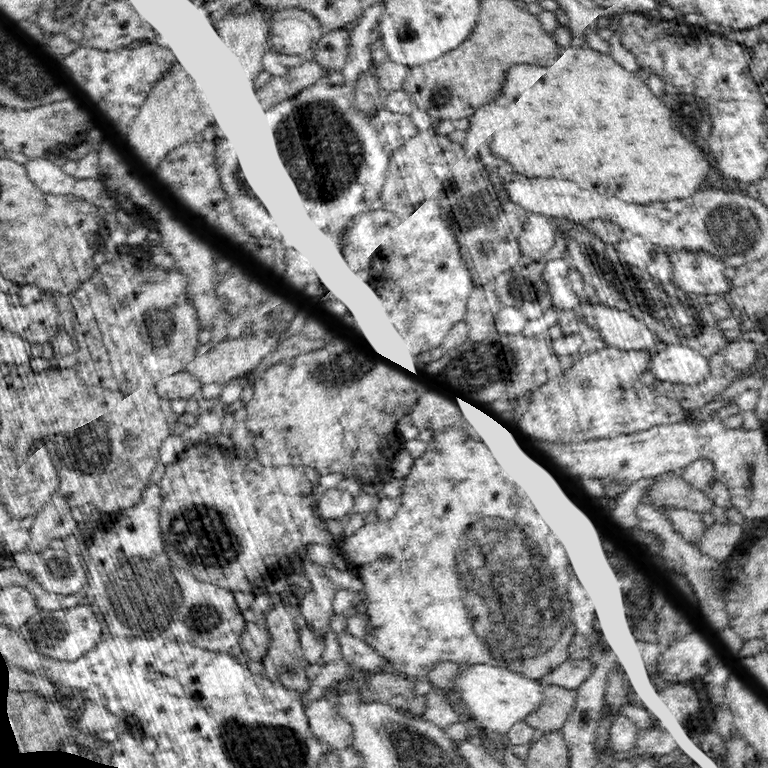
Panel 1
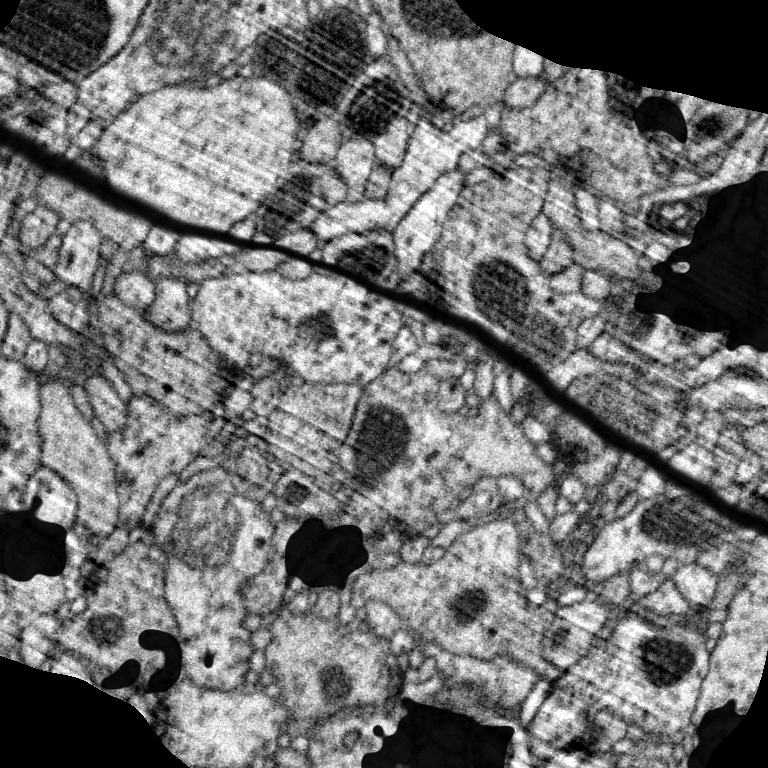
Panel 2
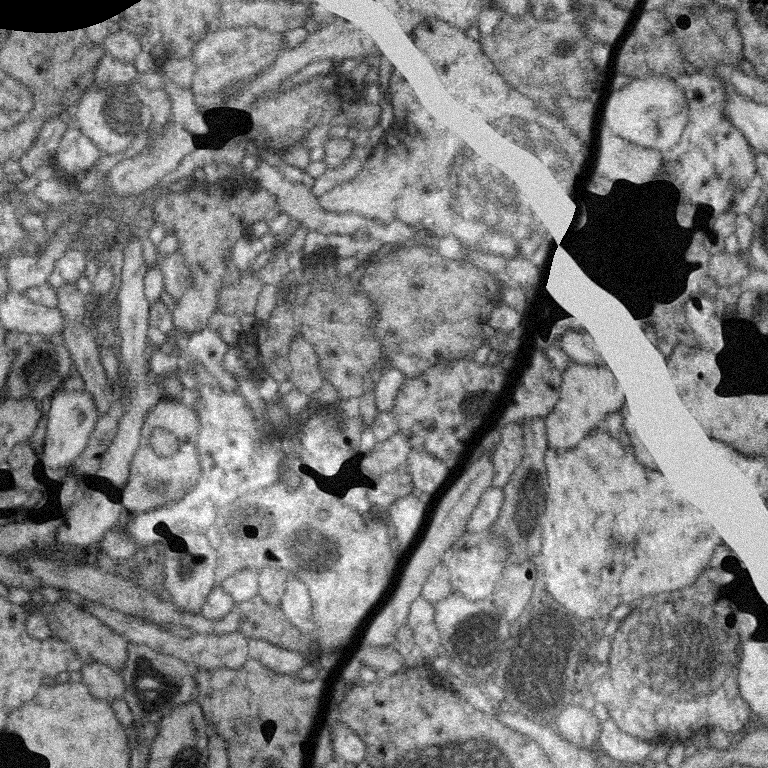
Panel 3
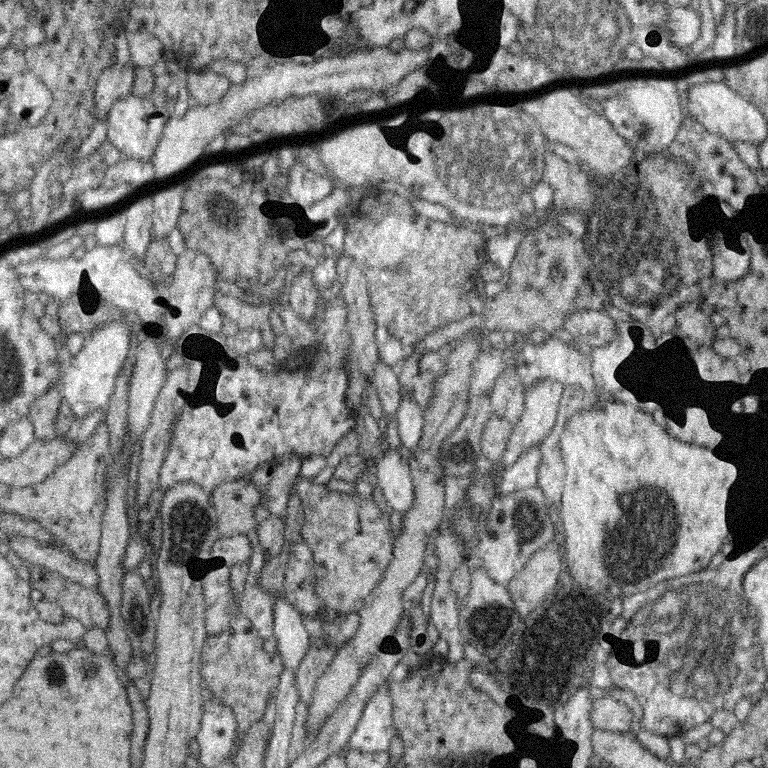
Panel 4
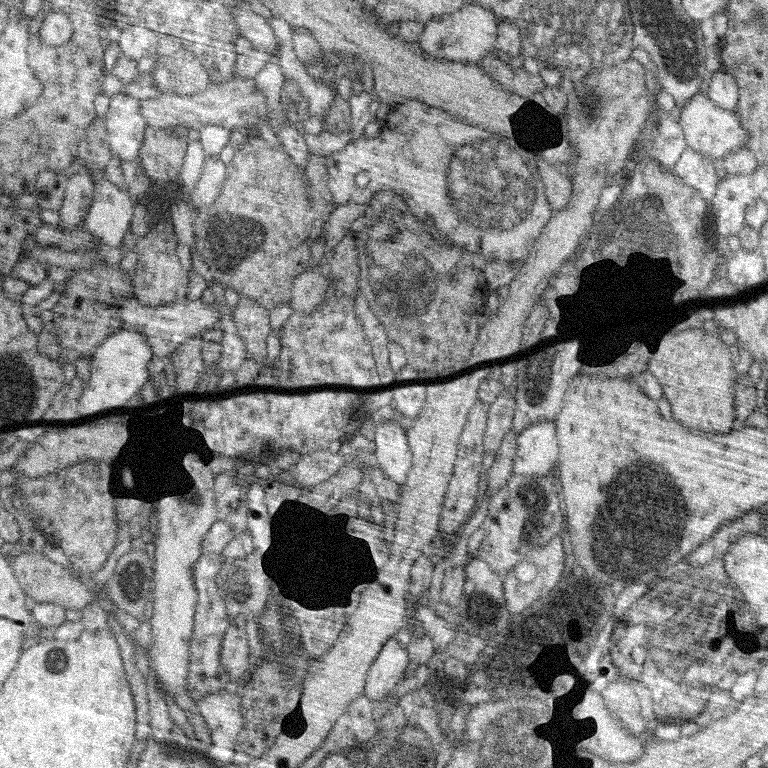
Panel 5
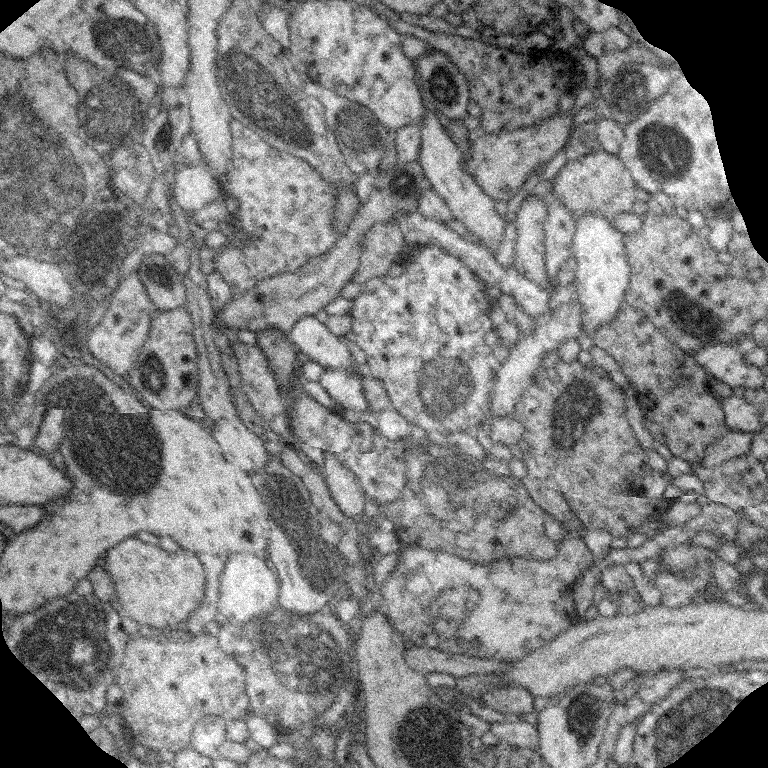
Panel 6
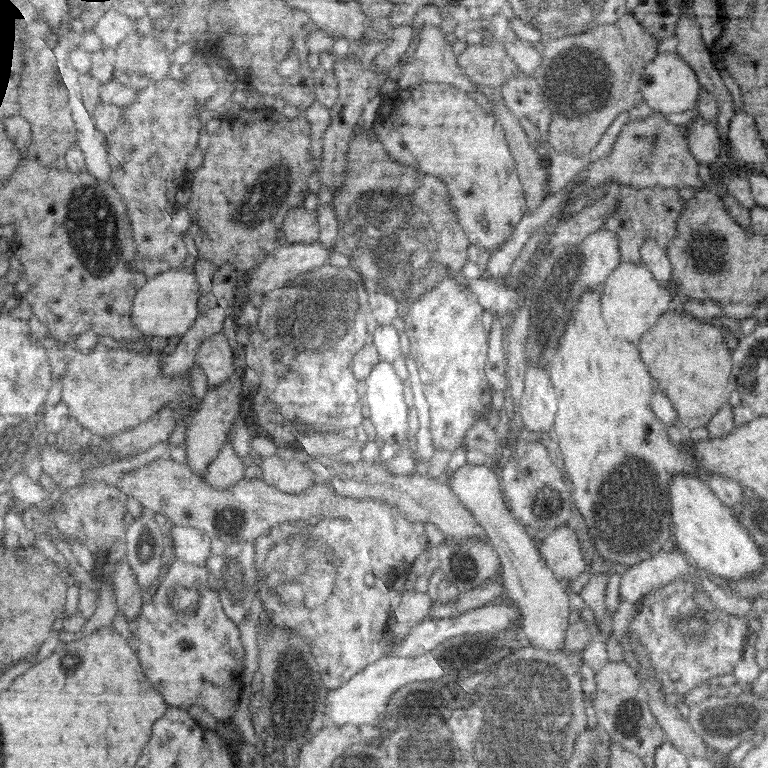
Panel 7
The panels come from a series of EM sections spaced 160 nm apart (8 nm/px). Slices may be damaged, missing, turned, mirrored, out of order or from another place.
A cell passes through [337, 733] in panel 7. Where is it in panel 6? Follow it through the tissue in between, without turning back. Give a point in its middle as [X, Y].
[172, 23]

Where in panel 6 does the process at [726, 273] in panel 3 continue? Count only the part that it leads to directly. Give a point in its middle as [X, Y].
[208, 734]

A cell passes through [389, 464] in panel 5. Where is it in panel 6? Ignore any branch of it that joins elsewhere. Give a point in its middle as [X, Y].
[309, 336]

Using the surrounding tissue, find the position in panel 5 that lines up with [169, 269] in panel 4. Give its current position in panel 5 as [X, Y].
[177, 300]

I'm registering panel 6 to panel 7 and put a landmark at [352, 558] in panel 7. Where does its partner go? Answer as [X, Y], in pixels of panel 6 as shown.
[295, 231]

